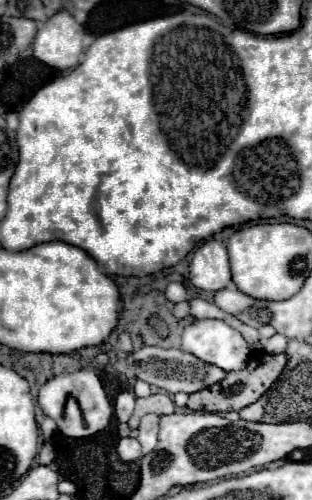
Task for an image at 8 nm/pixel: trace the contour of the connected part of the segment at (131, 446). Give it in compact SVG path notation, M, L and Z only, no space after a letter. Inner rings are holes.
M122 438L118 442L118 456L122 462L134 462L138 458L142 458L142 450L140 450L140 442L136 438Z

